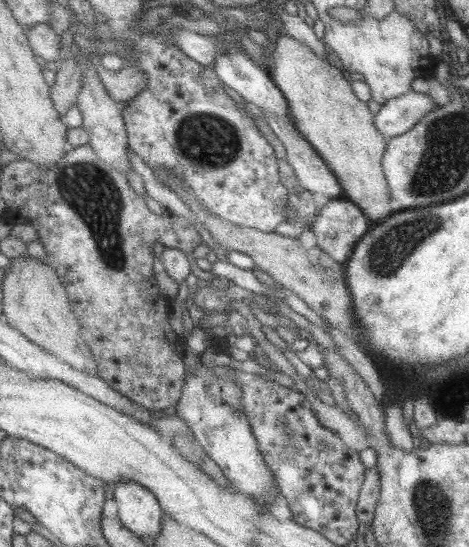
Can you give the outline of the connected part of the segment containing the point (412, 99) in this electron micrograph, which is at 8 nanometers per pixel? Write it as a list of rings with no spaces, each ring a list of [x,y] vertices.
[[[411,90],[381,105],[373,125],[389,140],[409,131],[437,106],[430,95]]]

